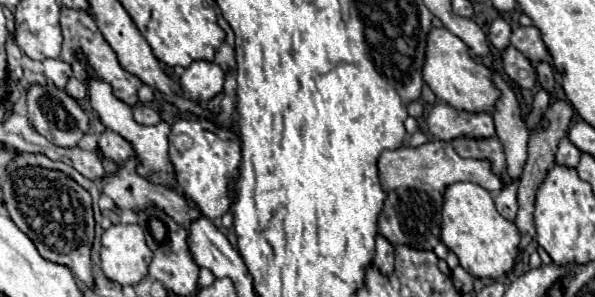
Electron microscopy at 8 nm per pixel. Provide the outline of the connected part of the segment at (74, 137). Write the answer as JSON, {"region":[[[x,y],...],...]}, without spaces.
{"region":[[[48,83],[46,87],[32,87],[26,95],[26,105],[34,129],[58,147],[78,147],[80,139],[88,131],[88,115],[84,113],[84,109],[78,105],[76,99],[72,99],[66,91],[58,89],[52,83]]]}

